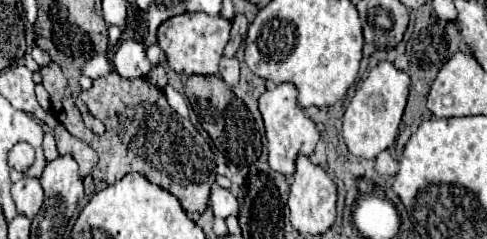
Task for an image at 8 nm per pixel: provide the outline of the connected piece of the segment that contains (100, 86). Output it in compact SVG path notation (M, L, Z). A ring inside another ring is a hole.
M58 65L40 69L42 85L52 99L54 117L78 139L86 141L98 153L98 163L92 171L94 181L112 185L128 173L140 173L150 183L170 191L188 215L202 215L208 207L210 187L216 177L216 163L208 141L196 131L190 119L180 117L168 103L160 89L150 87L146 79L124 81L116 73L98 77L88 91L86 109L92 117L106 125L102 135L94 135L84 127L80 111L74 107L68 83Z

